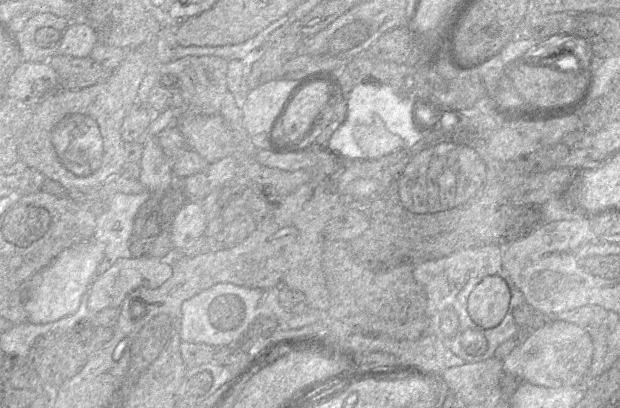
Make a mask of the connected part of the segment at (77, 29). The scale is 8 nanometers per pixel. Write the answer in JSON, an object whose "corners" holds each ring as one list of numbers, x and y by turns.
{"corners":[[82,17,76,18,66,30,59,54,76,58,88,57,97,44,97,34,92,26]]}

